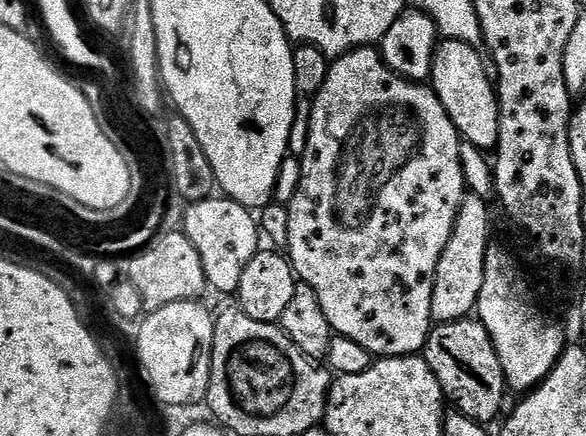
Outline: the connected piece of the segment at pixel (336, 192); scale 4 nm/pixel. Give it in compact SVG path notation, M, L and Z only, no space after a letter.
M365 47L351 49L350 52L335 58L329 64L326 83L312 98L312 110L308 116L308 138L302 156L299 158L300 178L298 191L289 199L286 206L288 212L288 249L286 256L292 262L292 269L303 284L308 285L318 295L318 303L322 303L322 311L326 311L326 319L330 319L333 334L354 339L366 351L381 357L411 357L419 354L428 334L434 328L432 320L432 292L434 291L434 275L438 267L438 259L446 251L446 243L450 243L450 235L456 226L456 216L464 203L466 186L460 162L460 146L462 138L446 107L438 99L438 95L427 84L407 81L399 77L380 55L379 48Z

